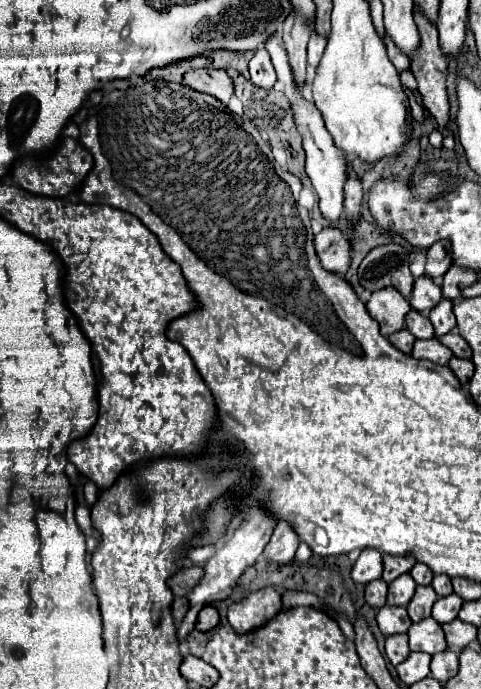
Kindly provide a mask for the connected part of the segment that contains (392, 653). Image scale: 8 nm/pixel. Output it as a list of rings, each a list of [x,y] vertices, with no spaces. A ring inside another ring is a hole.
[[[393,634],[387,636],[385,640],[385,654],[391,660],[393,666],[397,666],[399,662],[403,662],[409,656],[409,644],[407,644],[407,634]]]

